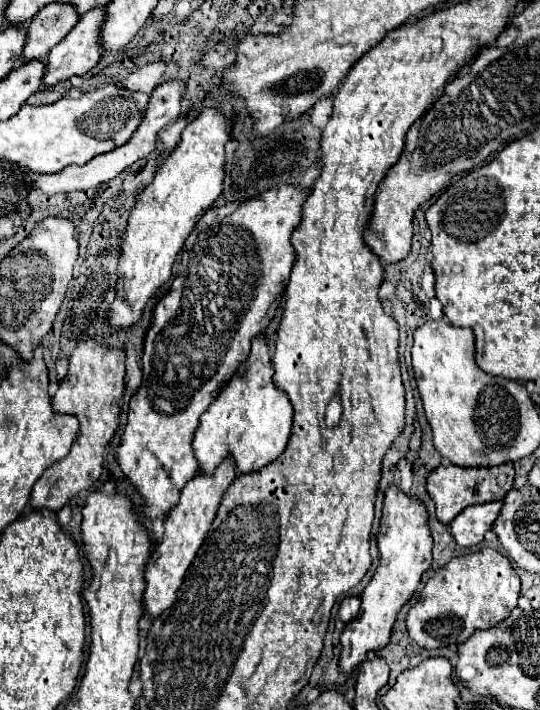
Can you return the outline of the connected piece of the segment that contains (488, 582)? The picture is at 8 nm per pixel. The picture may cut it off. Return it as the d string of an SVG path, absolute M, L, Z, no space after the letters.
M481 549L453 557L451 563L441 567L431 577L407 615L407 631L411 639L423 649L447 647L451 643L463 643L477 629L489 629L501 623L519 597L519 575L511 567L509 559L495 549Z

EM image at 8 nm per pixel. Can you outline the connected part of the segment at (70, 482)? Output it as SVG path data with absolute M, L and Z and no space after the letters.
M97 339L77 341L75 351L69 357L69 371L63 377L55 397L53 409L57 413L71 413L79 419L81 427L77 439L67 457L55 461L43 471L33 485L31 507L59 511L75 493L95 485L103 471L103 451L119 427L121 397L125 389L125 351L107 347Z

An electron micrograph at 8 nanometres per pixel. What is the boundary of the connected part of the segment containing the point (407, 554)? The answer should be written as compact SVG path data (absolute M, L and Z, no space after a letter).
M389 487L383 501L383 517L377 533L379 547L379 567L373 573L373 579L361 595L361 615L347 623L341 633L341 657L339 673L351 677L355 667L367 659L367 653L383 649L391 639L391 629L397 619L397 613L413 597L421 575L431 565L431 547L433 539L427 527L427 511L419 499L403 495L399 487Z

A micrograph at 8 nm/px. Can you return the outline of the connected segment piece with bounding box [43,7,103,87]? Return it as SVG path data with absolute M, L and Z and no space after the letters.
M103 7L99 9L93 9L91 13L83 15L77 25L73 27L73 31L67 35L67 39L59 41L51 51L49 51L49 57L47 57L47 67L45 67L45 75L43 75L43 87L53 87L57 85L59 81L67 81L71 79L73 75L85 75L87 71L91 71L103 49L99 49L99 27L101 27L101 21L103 21Z

